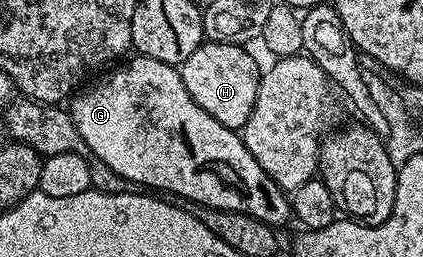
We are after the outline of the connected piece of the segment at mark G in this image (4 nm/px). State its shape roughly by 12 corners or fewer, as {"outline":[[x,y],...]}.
{"outline":[[135,56],[70,99],[124,183],[276,228],[288,191],[178,69]]}

